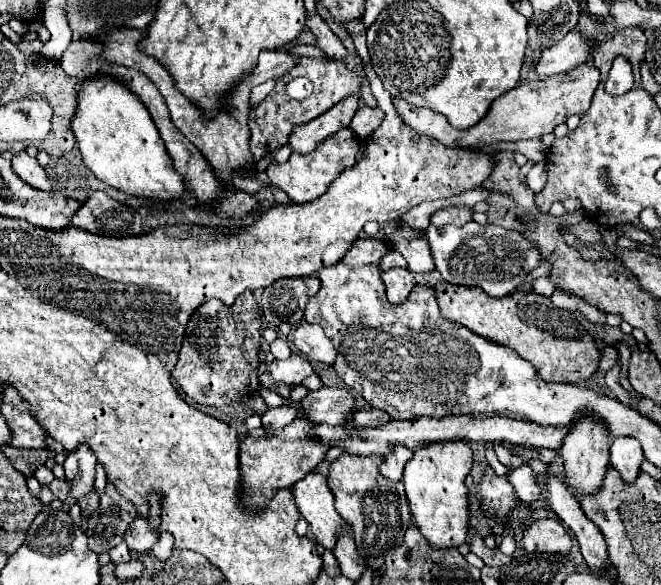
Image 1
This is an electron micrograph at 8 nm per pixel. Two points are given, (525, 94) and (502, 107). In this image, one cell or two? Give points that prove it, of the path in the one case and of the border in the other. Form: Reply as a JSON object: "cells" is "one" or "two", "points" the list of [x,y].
{"cells":"one","points":[[514,103]]}

